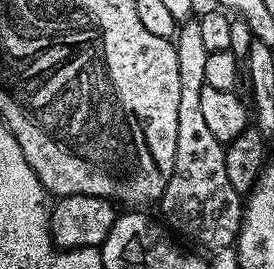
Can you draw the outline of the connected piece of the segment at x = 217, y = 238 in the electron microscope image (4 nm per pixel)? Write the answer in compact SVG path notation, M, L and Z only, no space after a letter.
M187 21L177 28L174 48L180 68L180 110L176 121L176 161L160 200L161 218L175 236L191 239L196 246L203 247L198 248L203 252L217 253L237 244L244 199L240 192L232 189L232 181L228 181L228 172L224 170L225 146L216 141L200 113L200 89L206 86L204 64L211 51L204 49L197 21Z

